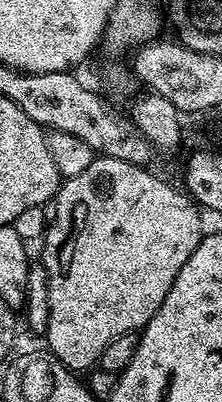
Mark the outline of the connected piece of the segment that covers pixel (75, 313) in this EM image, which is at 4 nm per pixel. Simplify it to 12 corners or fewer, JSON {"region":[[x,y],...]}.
{"region":[[100,156],[39,254],[69,370],[140,331],[203,237],[188,193]]}

